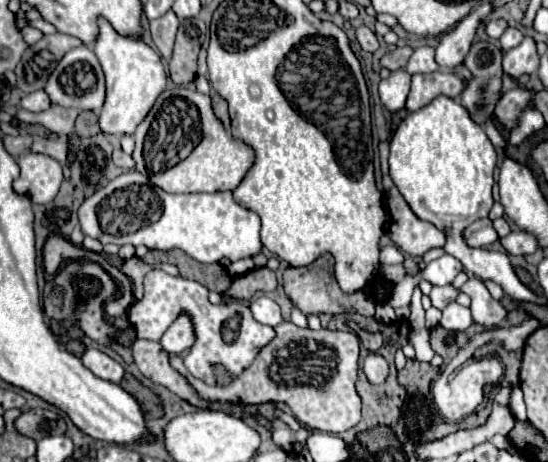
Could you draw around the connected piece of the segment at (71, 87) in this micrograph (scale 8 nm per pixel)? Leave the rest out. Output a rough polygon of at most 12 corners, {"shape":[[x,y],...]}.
{"shape":[[91,47],[71,49],[51,73],[53,105],[97,111],[105,101]]}

